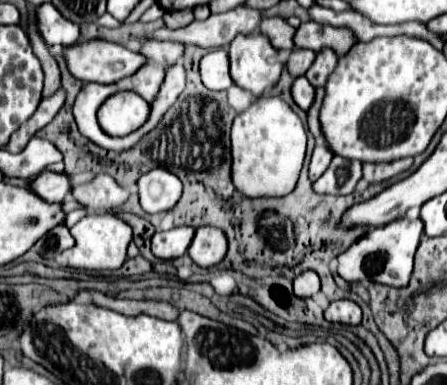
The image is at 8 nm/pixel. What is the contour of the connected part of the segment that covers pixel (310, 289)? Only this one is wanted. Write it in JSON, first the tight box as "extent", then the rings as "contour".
{"extent":[294,270,320,298],"contour":[[[306,270],[294,278],[294,294],[300,298],[310,298],[320,290],[320,278],[314,270]]]}

